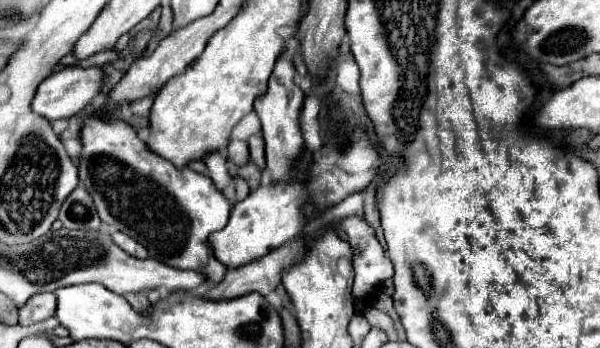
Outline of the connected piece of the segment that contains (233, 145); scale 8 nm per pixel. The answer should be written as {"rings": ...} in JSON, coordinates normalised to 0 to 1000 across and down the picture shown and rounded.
{"rings":[[[383,402],[377,431],[380,431],[380,466],[387,477],[410,477],[413,471],[417,448],[413,448],[413,414],[410,408],[403,408],[403,402]]]}

